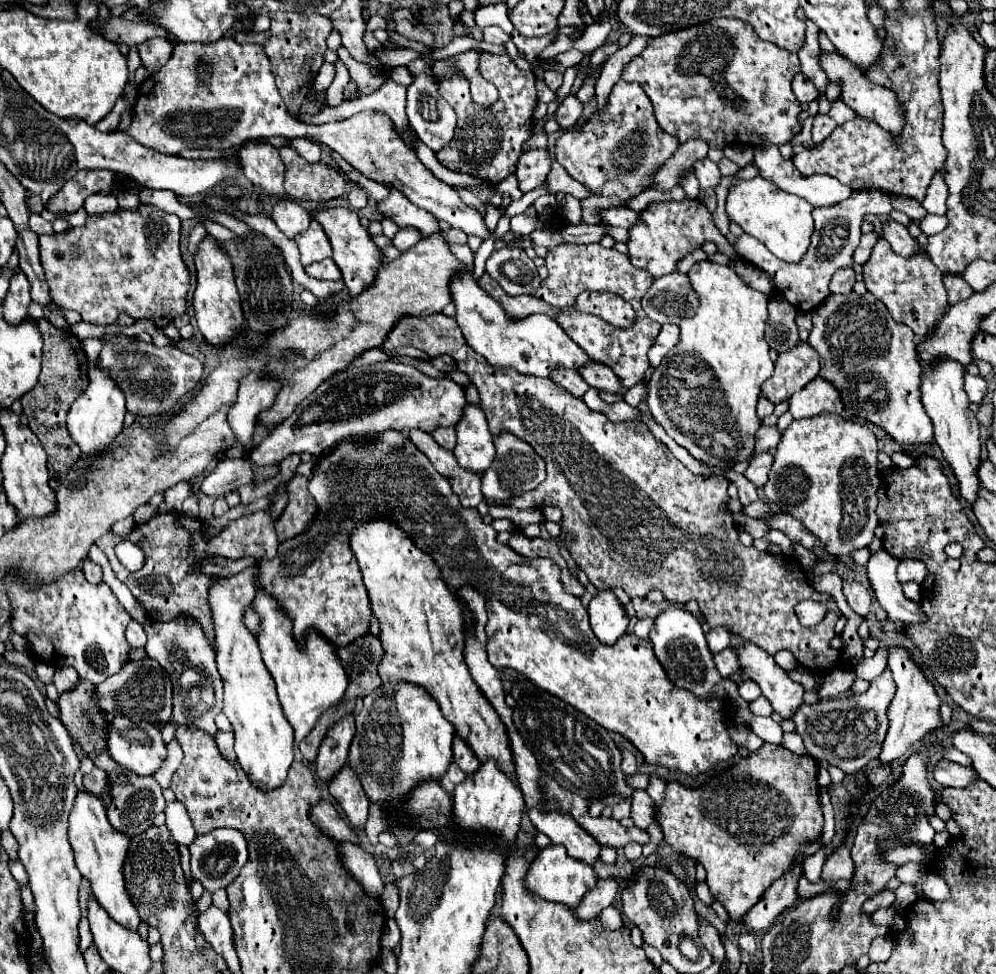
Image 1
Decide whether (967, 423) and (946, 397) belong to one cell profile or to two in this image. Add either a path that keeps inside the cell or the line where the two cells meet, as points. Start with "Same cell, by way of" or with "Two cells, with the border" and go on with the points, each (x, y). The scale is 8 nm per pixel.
Same cell, by way of (965, 423)

